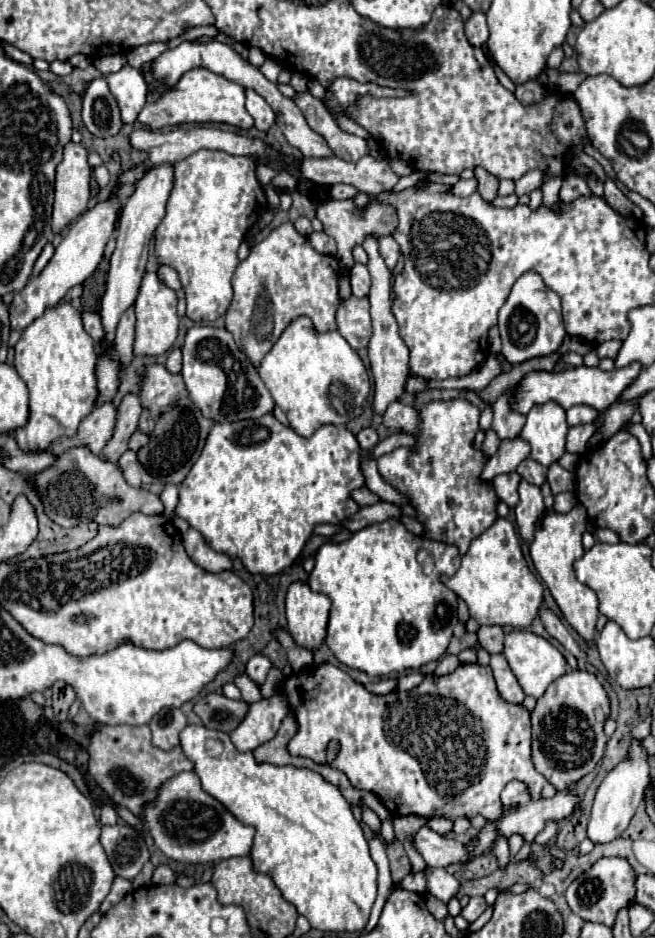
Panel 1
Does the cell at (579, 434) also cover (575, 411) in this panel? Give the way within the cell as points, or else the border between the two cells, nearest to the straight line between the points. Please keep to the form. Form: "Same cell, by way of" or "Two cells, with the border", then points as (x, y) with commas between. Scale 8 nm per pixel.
Two cells, with the border (569, 427), (579, 425), (590, 425), (592, 422), (595, 422), (600, 417), (600, 414), (602, 412)

